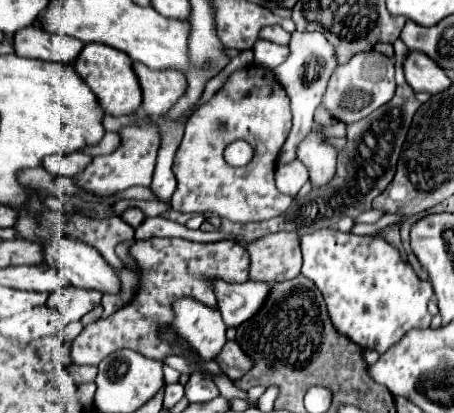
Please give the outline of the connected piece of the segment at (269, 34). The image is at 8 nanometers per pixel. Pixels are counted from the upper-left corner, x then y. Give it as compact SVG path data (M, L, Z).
M274 25L274 27L264 27L260 31L260 39L266 39L266 41L272 41L272 43L278 43L278 45L288 45L290 43L290 33L286 33L282 27Z

